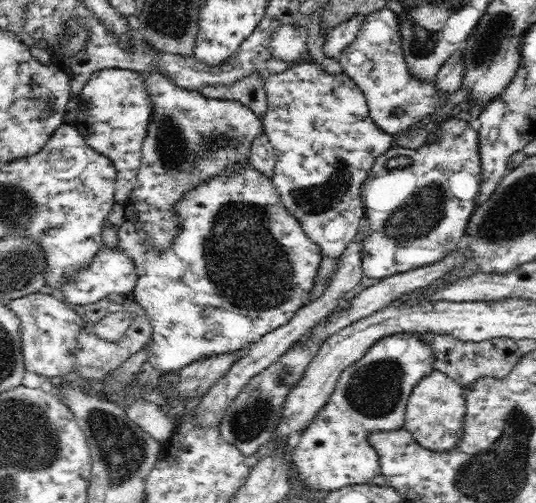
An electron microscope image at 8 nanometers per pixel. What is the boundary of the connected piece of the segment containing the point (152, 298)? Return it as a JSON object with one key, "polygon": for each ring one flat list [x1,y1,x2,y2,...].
{"polygon":[[238,162,233,164,231,168,227,166,223,174,213,176,211,180,199,184,193,190,187,190,183,194,183,198,179,200,179,204,175,206,175,213,177,213,177,232,175,232,175,238,171,240,171,246,167,250,152,248,147,242,147,235,142,228,138,227,138,224,125,220,117,227,117,247,123,249,123,253,131,258,131,262,135,263,137,282,133,288,133,297,145,309,145,313,153,325,152,338,143,349,147,350,148,362,159,373,173,374,173,372,186,368,194,361,215,354,227,354,227,352,238,352,239,350,247,351,253,343,258,342,269,332,288,324,289,320,295,316,295,312,313,302,311,301,311,288,315,284,315,277,323,256,321,249,304,233,298,220,283,206,272,179,267,178,255,166,238,164]]}

